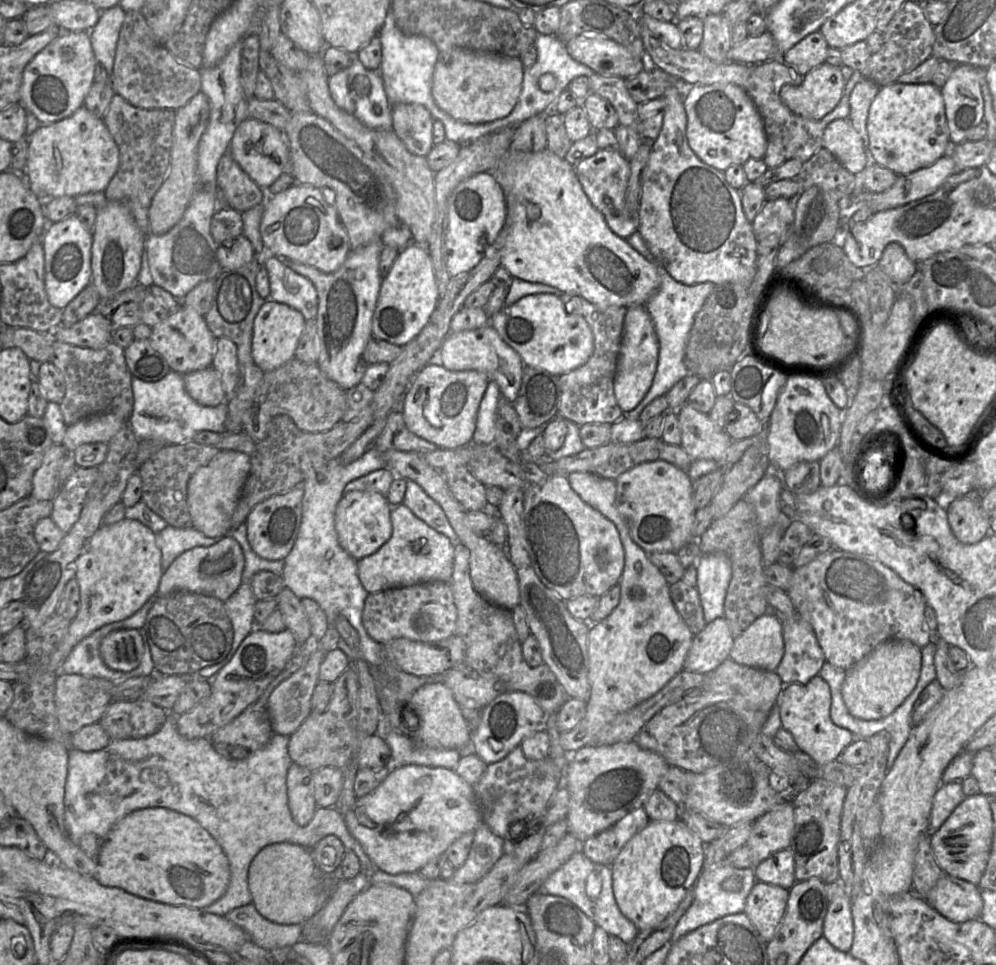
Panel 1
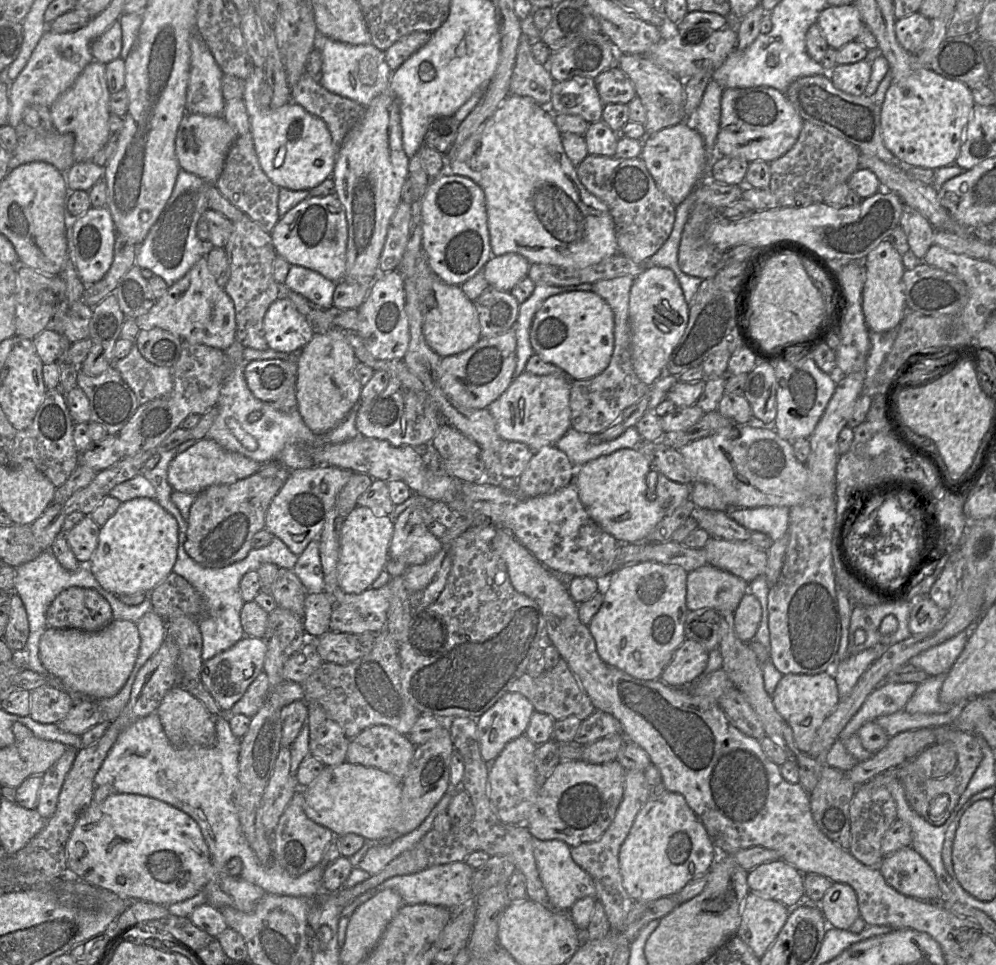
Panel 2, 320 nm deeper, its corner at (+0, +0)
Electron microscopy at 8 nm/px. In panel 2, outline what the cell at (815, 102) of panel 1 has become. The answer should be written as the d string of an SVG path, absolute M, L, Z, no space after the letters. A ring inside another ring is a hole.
M866 60L853 64L837 64L829 77L833 85L848 94L862 95L870 80L872 65Z

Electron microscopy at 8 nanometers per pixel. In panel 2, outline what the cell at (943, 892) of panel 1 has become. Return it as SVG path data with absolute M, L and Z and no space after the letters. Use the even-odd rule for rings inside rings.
M911 846L886 855L878 868L886 883L903 895L924 901L943 900L933 869Z

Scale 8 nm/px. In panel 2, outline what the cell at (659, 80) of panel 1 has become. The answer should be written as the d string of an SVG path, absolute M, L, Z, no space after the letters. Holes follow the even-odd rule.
M616 64L600 73L595 84L604 105L629 104L637 97L632 81Z

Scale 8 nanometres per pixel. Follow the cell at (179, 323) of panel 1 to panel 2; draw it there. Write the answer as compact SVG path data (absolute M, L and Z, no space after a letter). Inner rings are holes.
M206 256L199 259L182 278L170 285L166 293L159 299L156 299L154 305L146 314L134 320L140 329L161 328L189 343L204 344L220 350L226 350L236 340L236 320L233 301L223 287L217 284L208 268Z

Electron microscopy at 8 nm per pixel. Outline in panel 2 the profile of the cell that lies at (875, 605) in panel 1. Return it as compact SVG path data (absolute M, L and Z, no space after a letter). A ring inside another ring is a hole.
M710 537L702 549L708 565L725 570L748 584L759 575L765 575L767 551L750 541L726 541Z

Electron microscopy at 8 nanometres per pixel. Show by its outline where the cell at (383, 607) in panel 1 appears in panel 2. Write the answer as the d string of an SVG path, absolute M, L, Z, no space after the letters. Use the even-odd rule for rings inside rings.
M390 581L381 588L368 588L359 593L346 593L332 603L330 630L344 633L379 632L386 628L391 601Z

